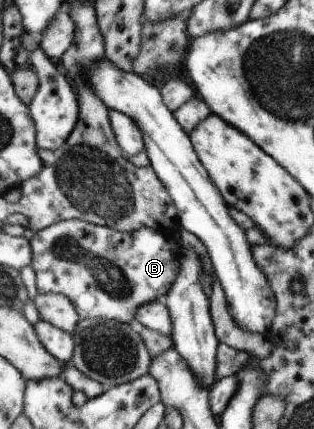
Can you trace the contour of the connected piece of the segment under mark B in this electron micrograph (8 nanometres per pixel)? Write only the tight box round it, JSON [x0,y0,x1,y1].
[30,220,180,328]

